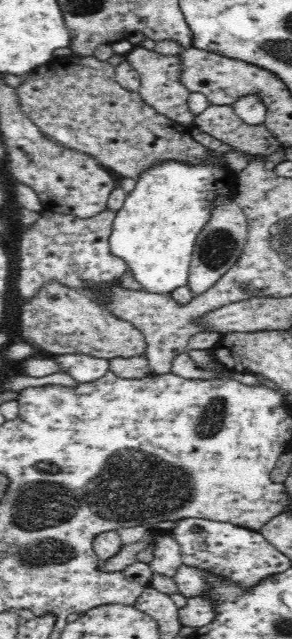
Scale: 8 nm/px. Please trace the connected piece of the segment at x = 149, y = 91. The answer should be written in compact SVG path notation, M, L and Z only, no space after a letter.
M138 45L125 55L125 59L140 75L138 92L143 101L165 117L177 122L181 128L189 127L193 123L195 115L189 111L188 95L190 91L180 82L182 70L180 55L163 55Z

